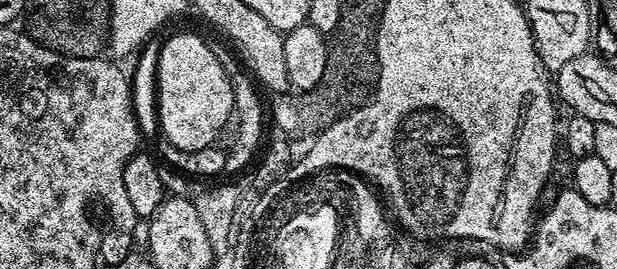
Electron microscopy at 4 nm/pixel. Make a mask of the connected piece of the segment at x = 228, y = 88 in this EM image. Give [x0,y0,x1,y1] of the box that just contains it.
[157,33,233,151]

